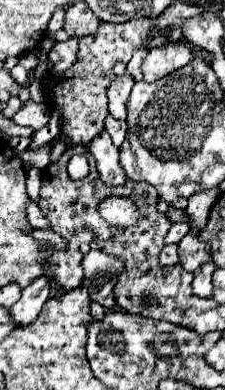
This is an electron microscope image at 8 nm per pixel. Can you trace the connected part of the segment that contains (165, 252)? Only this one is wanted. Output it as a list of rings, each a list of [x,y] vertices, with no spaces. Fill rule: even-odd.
[[[165,244],[161,254],[159,254],[159,260],[161,260],[161,264],[167,264],[167,266],[177,264],[179,262],[179,258],[177,258],[177,244]]]

